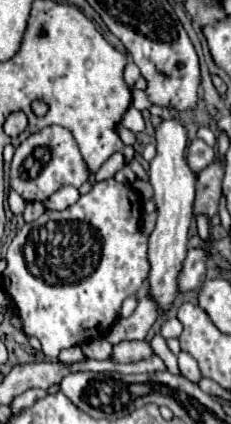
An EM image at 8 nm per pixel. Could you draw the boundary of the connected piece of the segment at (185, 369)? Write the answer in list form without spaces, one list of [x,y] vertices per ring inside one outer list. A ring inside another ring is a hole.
[[[180,351],[178,353],[178,365],[180,365],[180,371],[182,371],[182,375],[186,377],[186,379],[190,379],[192,383],[198,383],[200,381],[200,369],[198,369],[198,363],[196,363],[196,359],[190,355],[190,353],[186,353],[186,351]]]

